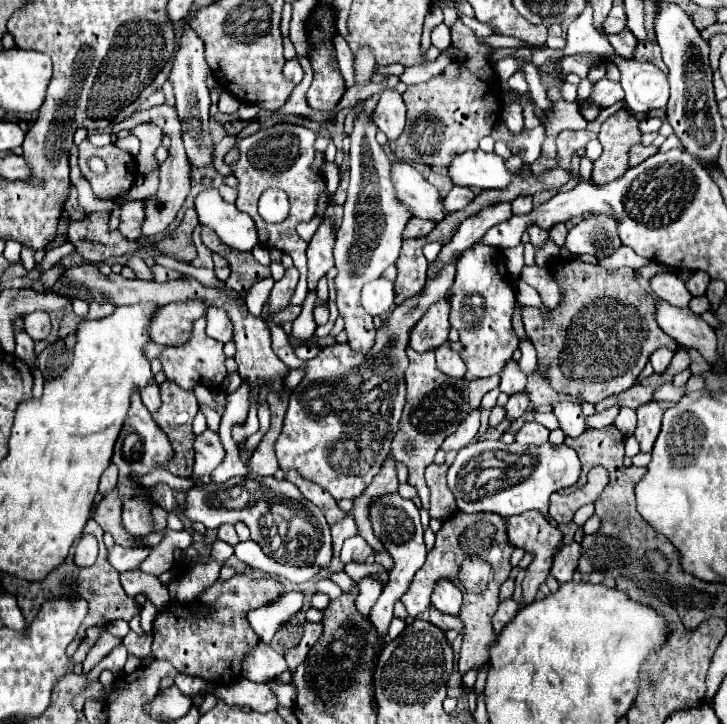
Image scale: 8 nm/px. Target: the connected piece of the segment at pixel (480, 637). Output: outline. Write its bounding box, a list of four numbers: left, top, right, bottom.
[401,512,513,672]

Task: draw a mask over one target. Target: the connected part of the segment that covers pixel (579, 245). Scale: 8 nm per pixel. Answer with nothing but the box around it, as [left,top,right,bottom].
[563,216,621,258]

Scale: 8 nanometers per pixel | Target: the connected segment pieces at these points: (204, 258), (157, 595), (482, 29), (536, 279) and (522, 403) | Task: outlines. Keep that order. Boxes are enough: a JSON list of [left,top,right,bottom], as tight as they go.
[[192,224,213,266],[121,570,169,610],[457,10,493,36],[523,266,565,310],[505,392,529,420]]

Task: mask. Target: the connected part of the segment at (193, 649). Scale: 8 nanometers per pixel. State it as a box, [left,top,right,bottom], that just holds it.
[151,574,283,686]

